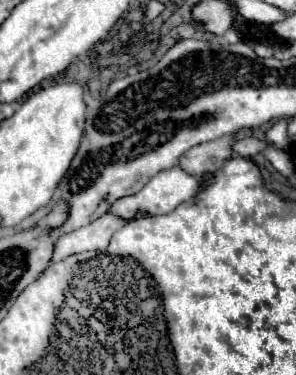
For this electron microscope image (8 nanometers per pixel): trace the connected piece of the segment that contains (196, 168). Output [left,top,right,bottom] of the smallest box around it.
[180,134,234,174]

